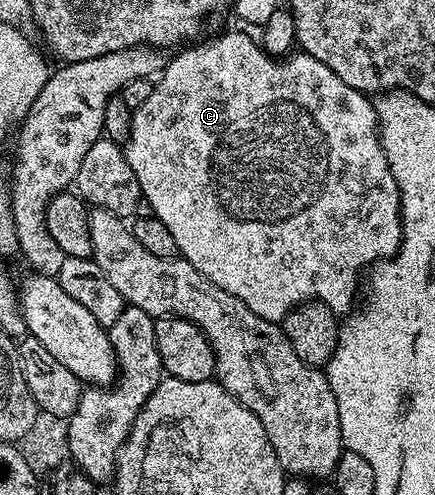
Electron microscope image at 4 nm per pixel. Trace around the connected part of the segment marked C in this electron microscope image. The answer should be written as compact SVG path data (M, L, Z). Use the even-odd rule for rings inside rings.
M228 31L225 35L218 36L213 43L206 44L205 47L196 46L200 45L189 46L187 49L184 49L189 49L189 51L184 51L181 55L174 56L173 59L171 56L167 60L162 74L155 80L150 98L142 101L142 105L132 111L132 124L128 130L128 137L123 144L123 149L130 169L134 169L134 177L138 177L141 196L148 202L150 209L154 209L156 219L162 221L162 225L166 225L166 229L170 229L170 234L174 236L174 245L179 258L186 260L190 265L194 265L194 269L198 273L202 273L202 277L206 277L214 285L218 285L218 289L238 297L238 301L242 301L246 305L246 309L250 309L250 313L258 313L258 317L262 317L271 323L283 324L285 317L291 311L301 307L303 303L311 303L313 301L325 303L331 311L337 313L351 312L354 304L357 302L356 290L359 287L361 290L362 276L365 274L366 269L371 268L382 259L392 258L396 254L397 249L400 248L400 240L404 238L402 225L400 224L400 190L394 181L394 173L390 173L390 165L386 161L386 153L380 144L380 127L376 123L376 108L373 100L358 89L350 89L346 85L346 81L342 81L342 77L338 77L338 73L334 73L334 69L330 69L322 61L318 61L314 57L303 53L296 53L291 57L270 57L253 36L251 39L250 36L243 35L240 31Z

